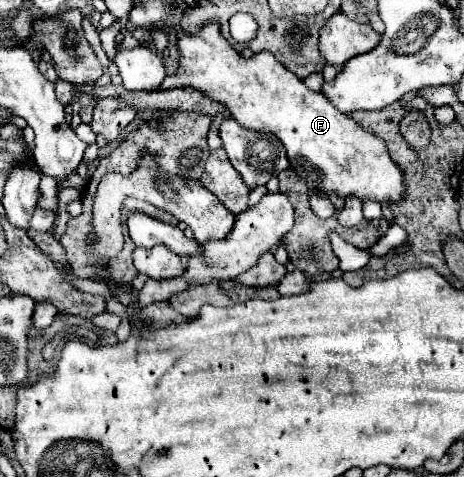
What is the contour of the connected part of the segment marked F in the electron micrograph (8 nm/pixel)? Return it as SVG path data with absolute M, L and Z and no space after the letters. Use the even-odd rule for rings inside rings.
M208 22L198 34L178 34L178 50L180 50L180 68L174 76L164 78L160 84L160 90L176 88L176 86L192 86L202 90L206 96L222 102L230 114L242 122L242 126L270 132L280 138L280 142L286 148L290 168L296 170L298 178L304 180L304 184L312 190L316 190L322 196L340 196L346 200L346 196L356 196L362 202L374 200L378 204L400 204L404 200L404 174L398 168L398 164L390 158L390 152L382 138L376 134L364 130L358 122L354 122L352 116L340 112L322 92L314 92L304 86L304 82L286 70L270 52L258 52L252 58L240 56L228 40L222 38L218 24Z

